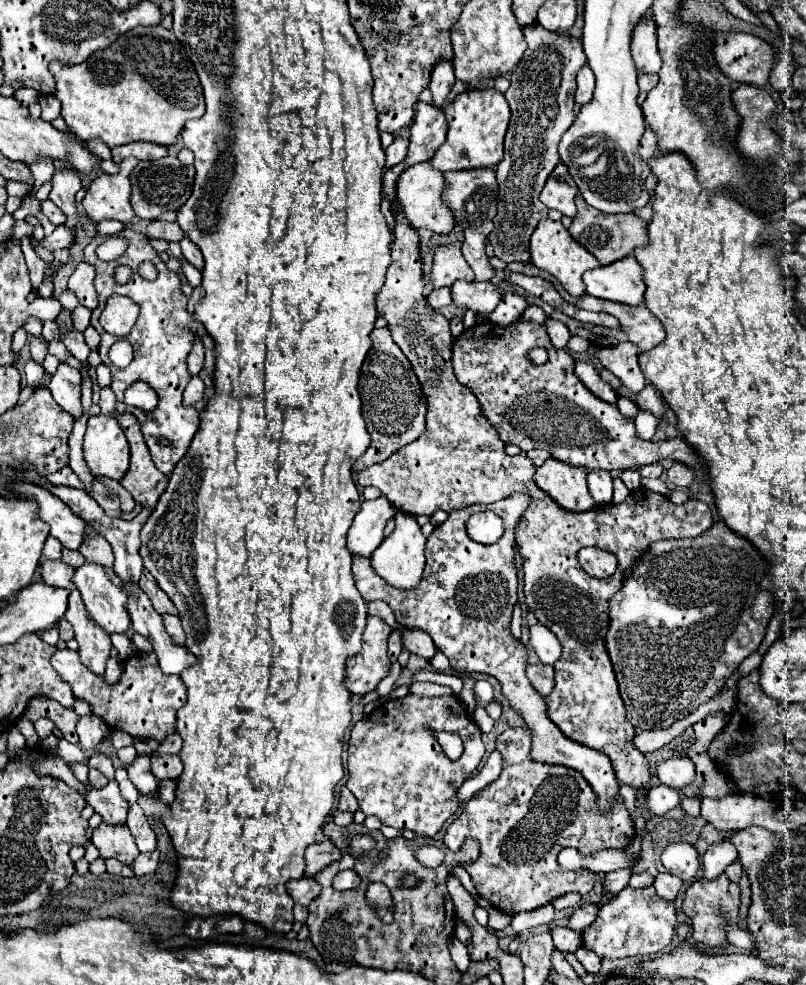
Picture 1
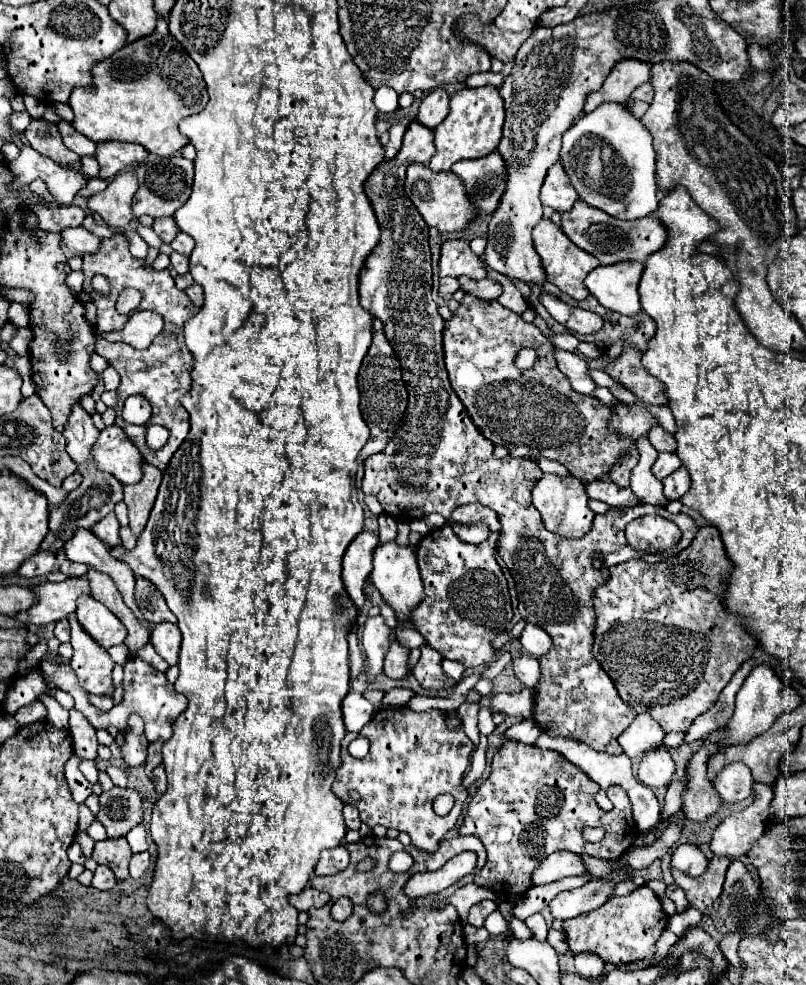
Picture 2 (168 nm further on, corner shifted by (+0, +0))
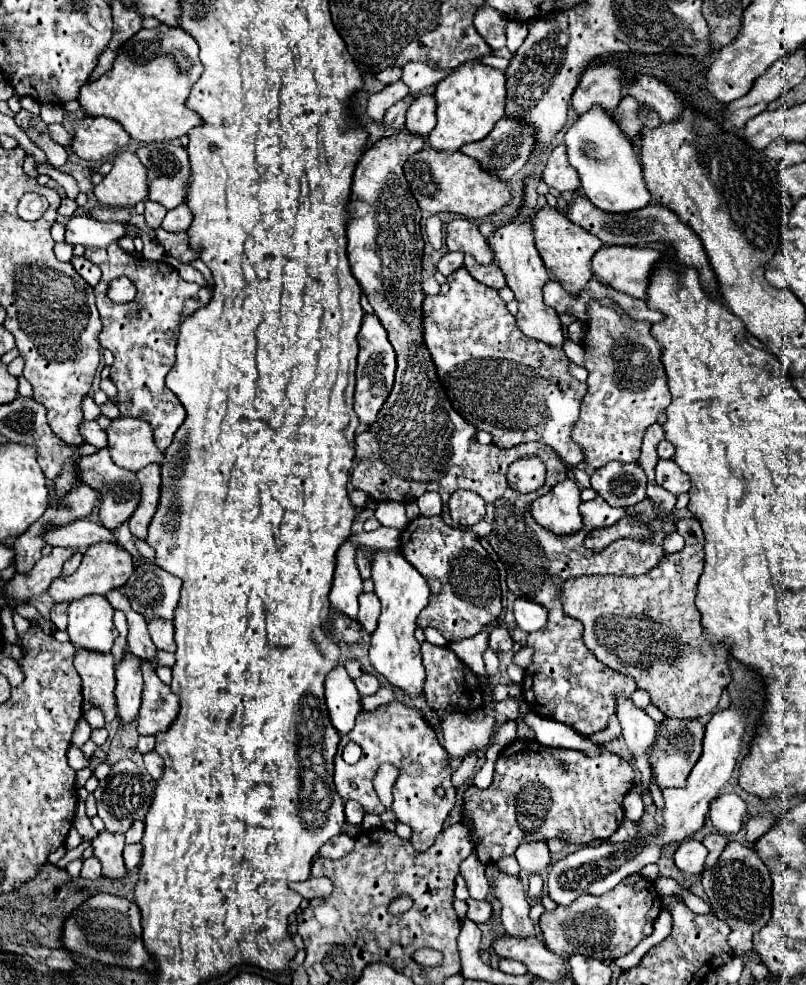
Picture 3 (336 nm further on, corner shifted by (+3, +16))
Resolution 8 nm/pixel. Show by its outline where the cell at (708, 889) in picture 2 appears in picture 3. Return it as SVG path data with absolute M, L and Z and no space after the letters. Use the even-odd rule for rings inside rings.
M715 832L715 834L709 834L709 836L705 836L705 848L709 850L709 856L707 856L707 862L705 862L705 868L709 868L709 866L713 866L715 862L717 862L717 858L721 856L721 852L725 850L725 846L727 846L727 836L725 834L719 834L719 832Z

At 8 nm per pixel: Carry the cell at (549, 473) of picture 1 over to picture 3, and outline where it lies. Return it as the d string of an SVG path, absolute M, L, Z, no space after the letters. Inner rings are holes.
M563 480L551 488L545 496L531 504L531 516L537 524L559 536L569 536L583 528L579 514L579 488L575 480Z

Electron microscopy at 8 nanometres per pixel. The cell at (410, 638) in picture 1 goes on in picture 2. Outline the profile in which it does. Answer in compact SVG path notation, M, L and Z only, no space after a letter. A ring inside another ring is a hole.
M422 646L422 656L418 660L418 682L426 690L440 690L450 688L454 684L448 684L450 678L442 670L442 658L432 646Z

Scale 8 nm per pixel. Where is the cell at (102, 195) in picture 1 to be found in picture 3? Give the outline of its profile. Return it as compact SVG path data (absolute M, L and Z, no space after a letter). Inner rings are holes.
M119 152L113 170L93 188L101 206L135 206L147 200L147 172L133 152Z

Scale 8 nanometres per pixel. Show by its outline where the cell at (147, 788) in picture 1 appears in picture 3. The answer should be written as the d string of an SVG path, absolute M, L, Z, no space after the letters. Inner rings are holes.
M129 650L125 652L123 660L115 664L115 680L117 680L115 696L119 718L121 722L131 722L137 718L141 706L143 678L141 678L141 662Z

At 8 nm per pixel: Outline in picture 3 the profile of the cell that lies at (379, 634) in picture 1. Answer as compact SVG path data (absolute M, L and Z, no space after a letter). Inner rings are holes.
M361 592L359 596L359 622L365 628L365 632L373 634L377 628L377 620L379 620L379 612L381 612L381 604L377 600L377 596L373 592Z

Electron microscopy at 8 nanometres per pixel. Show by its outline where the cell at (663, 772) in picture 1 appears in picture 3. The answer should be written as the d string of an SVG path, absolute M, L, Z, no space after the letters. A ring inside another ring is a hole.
M617 696L617 718L619 724L623 728L621 736L625 738L625 744L629 746L635 764L641 772L639 782L633 786L637 788L637 792L641 792L641 796L649 794L649 786L651 786L651 768L649 768L649 752L653 748L655 742L655 734L657 734L657 722L653 722L653 718L649 718L645 714L645 710L637 708L631 698L625 696Z

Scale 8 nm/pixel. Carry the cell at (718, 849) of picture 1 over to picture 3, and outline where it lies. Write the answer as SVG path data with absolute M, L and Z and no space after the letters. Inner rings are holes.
M721 794L709 806L709 818L721 834L737 834L743 828L745 802L737 794Z

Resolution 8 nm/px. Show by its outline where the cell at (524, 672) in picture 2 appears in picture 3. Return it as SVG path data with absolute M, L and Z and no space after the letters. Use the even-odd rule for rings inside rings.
M499 622L491 628L489 632L489 648L495 652L507 652L513 646L513 638L511 634L505 630L505 626Z

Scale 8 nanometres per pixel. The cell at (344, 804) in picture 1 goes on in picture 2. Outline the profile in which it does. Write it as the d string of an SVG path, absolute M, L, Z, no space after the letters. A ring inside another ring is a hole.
M344 804L344 820L348 828L358 830L360 828L360 818L358 818L358 810L352 804Z

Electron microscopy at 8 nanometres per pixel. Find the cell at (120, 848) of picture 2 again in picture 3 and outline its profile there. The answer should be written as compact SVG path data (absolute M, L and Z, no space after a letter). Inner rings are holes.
M103 830L95 840L93 840L93 850L95 856L101 862L103 876L111 880L119 880L127 874L127 868L123 864L123 848L125 848L125 838L123 834L111 834Z

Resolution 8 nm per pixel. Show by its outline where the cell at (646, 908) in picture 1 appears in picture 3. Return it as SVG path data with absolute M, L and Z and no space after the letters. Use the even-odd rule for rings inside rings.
M633 874L601 896L581 894L569 906L557 906L553 912L545 910L539 918L539 928L545 938L545 948L557 956L569 958L571 954L583 954L611 962L631 952L643 938L651 936L661 908L663 902L655 884L639 874Z

